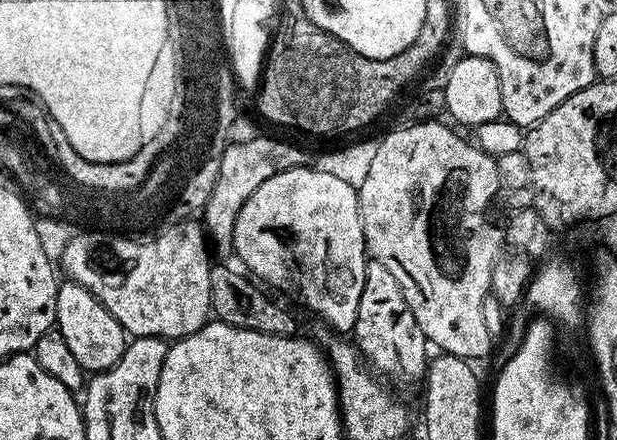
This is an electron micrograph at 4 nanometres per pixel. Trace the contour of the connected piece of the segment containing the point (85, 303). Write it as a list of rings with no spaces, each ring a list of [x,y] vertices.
[[[71,281],[57,286],[54,327],[62,333],[62,337],[66,337],[66,345],[73,351],[78,365],[82,365],[88,373],[113,367],[126,346],[126,332],[122,324],[105,309],[98,297],[94,297],[94,293],[90,293],[90,289]]]

